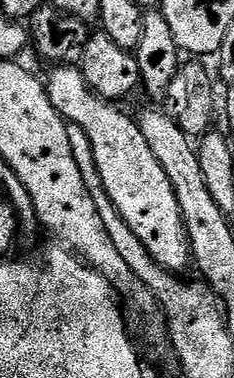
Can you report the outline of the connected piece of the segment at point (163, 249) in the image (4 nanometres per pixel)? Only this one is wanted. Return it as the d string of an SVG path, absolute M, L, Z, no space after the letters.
M62 65L53 70L46 77L50 99L65 121L78 124L86 131L104 187L122 219L130 225L134 235L144 243L144 247L159 264L171 271L186 268L190 265L189 240L178 195L174 195L170 179L166 179L162 163L154 159L154 151L150 151L137 118L127 117L119 109L119 104L94 93L79 68Z

